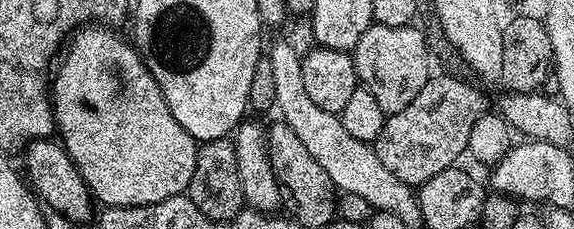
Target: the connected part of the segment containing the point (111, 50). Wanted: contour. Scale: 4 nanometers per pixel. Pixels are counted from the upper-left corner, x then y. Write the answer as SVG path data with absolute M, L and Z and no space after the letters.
M84 24L67 39L50 78L54 130L70 160L74 160L78 176L101 207L158 204L187 191L190 176L194 176L198 143L174 120L174 112L170 112L162 88L146 68L140 51L127 37L112 30L108 24Z

